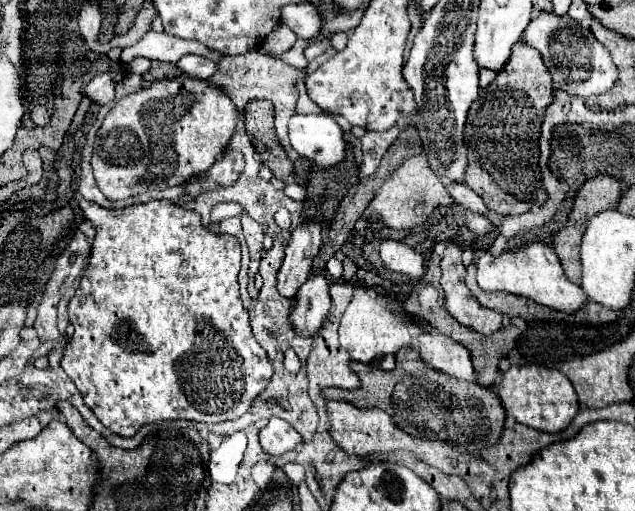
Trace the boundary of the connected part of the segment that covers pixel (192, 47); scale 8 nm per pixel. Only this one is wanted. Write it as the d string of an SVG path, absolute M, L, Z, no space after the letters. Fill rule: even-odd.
M148 31L136 45L122 49L120 61L128 63L134 57L142 55L142 57L148 57L148 59L160 59L160 61L172 61L172 63L176 63L186 53L204 55L204 57L208 57L208 59L216 63L223 58L221 53L204 47L198 41L186 41L186 39L180 39L180 37L168 35L168 33Z

